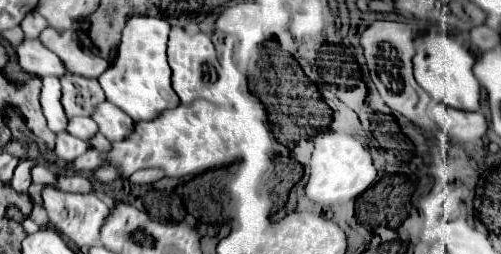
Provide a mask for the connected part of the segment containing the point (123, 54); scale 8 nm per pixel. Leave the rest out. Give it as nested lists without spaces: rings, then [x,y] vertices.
[[[131,17],[123,29],[123,39],[115,63],[103,75],[99,75],[99,83],[107,101],[117,105],[135,121],[151,121],[161,111],[179,105],[179,99],[171,87],[171,69],[165,55],[169,31],[171,27],[163,19]]]

